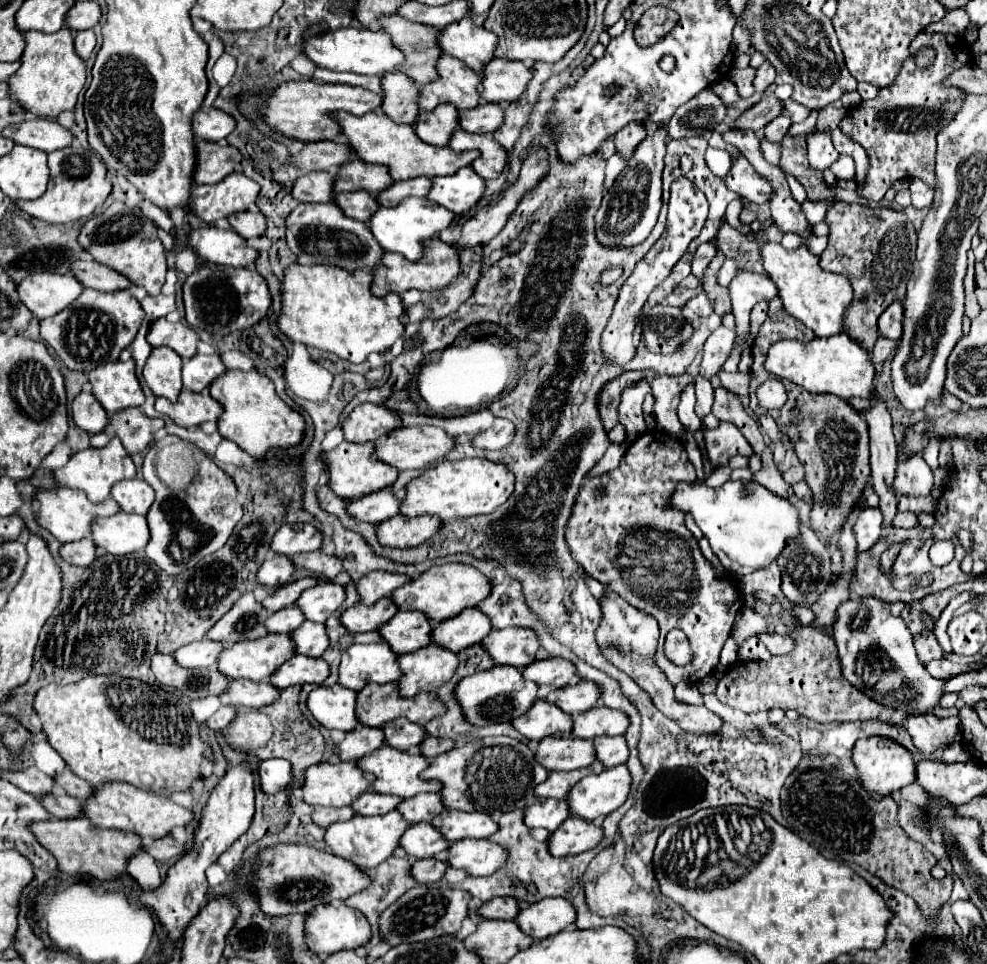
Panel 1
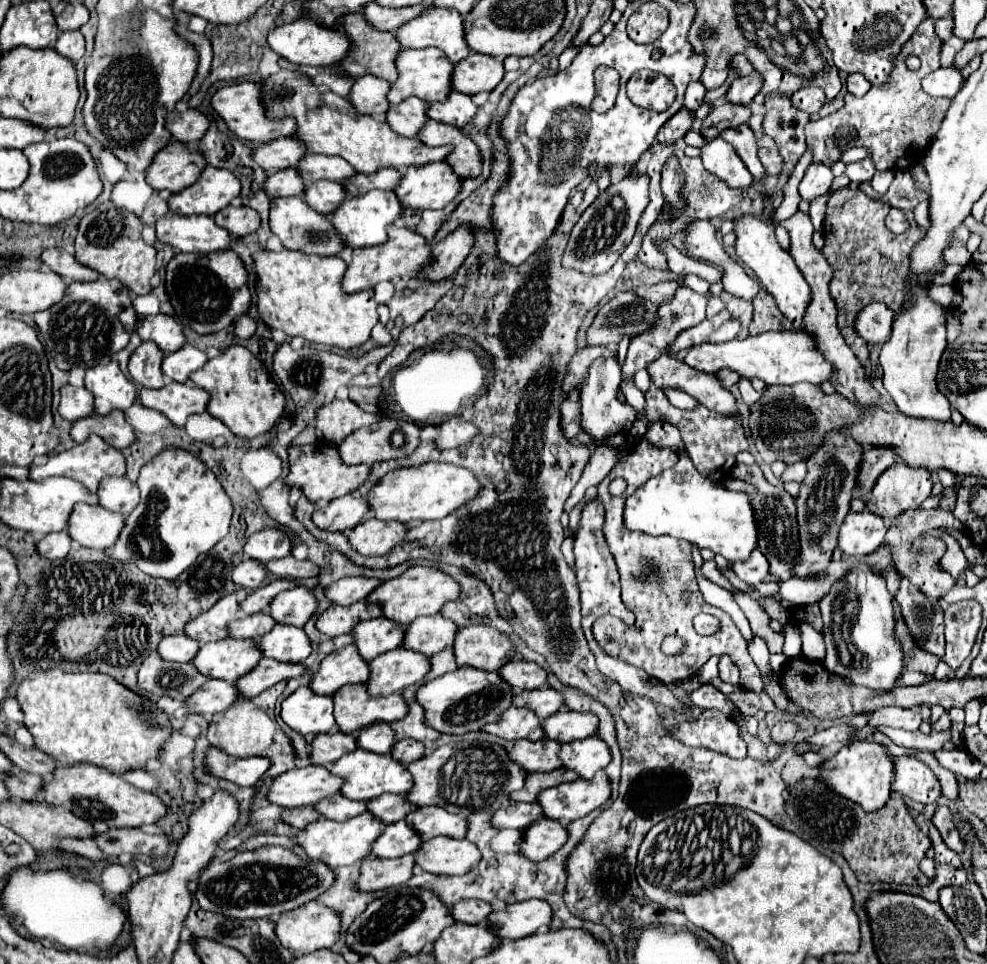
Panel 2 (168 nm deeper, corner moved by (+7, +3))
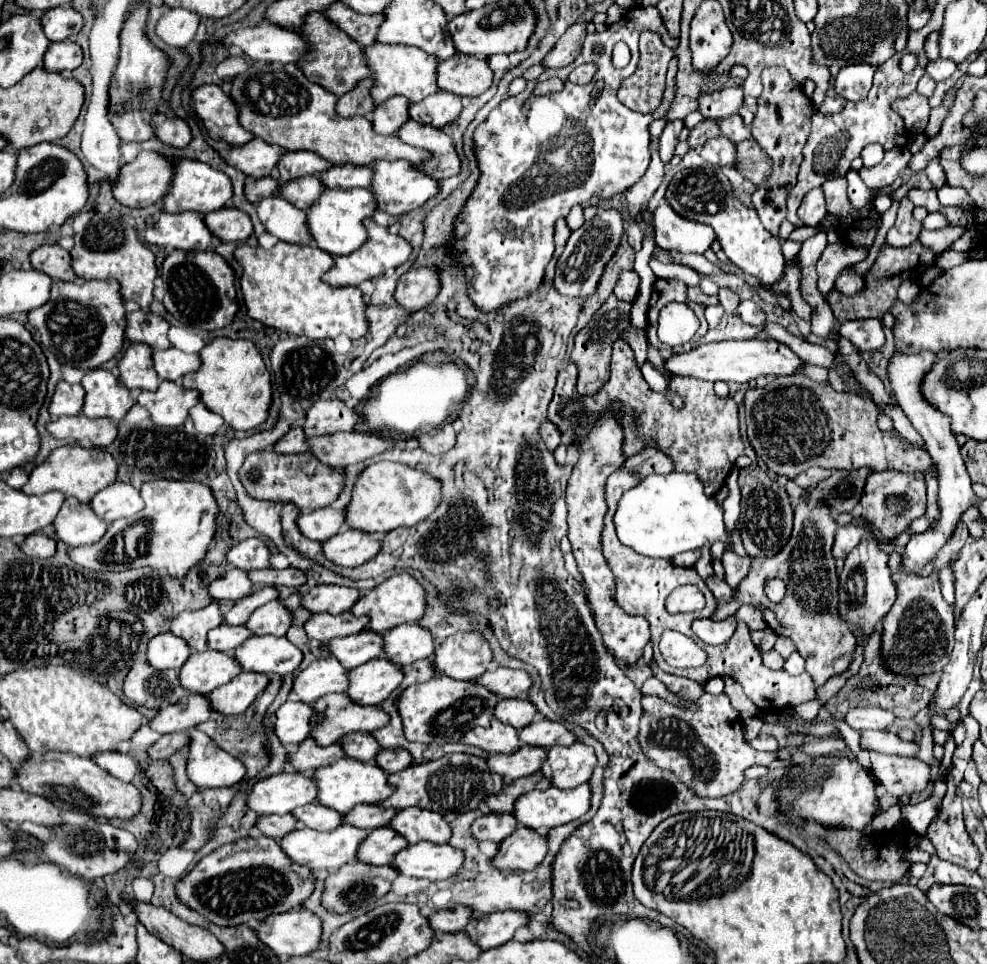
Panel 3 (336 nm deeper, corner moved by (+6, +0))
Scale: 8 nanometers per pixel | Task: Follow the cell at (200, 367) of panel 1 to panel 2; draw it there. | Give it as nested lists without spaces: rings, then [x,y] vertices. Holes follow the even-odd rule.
[[[185,344],[177,352],[171,352],[163,358],[161,370],[167,378],[171,378],[175,382],[187,382],[189,374],[199,370],[205,362],[207,362],[205,352],[201,352],[199,348],[195,348],[191,344]]]

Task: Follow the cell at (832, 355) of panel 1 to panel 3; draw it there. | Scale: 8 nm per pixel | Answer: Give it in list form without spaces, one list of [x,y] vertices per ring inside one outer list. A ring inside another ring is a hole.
[[[742,339],[742,341],[718,341],[694,347],[686,353],[678,353],[666,359],[668,371],[676,375],[688,375],[704,381],[736,381],[748,383],[762,375],[794,375],[804,367],[804,361],[784,343],[774,339]]]

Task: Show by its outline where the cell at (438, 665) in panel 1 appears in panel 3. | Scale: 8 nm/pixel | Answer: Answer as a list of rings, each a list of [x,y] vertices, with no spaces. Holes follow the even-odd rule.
[[[386,657],[370,659],[368,663],[350,671],[348,695],[356,703],[380,705],[402,683],[404,673]]]

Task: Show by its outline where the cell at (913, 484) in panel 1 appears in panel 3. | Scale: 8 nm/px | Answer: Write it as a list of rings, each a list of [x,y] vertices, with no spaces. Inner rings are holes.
[[[880,471],[872,473],[866,481],[862,499],[860,521],[870,523],[884,539],[894,539],[908,529],[910,521],[922,517],[926,511],[926,479],[924,475],[908,475],[900,471]]]

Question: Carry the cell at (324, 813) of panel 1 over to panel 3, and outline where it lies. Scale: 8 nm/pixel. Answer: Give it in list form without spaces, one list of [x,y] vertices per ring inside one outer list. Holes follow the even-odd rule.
[[[288,813],[288,815],[264,815],[258,819],[256,827],[264,835],[280,839],[280,837],[288,835],[288,831],[294,831],[298,827],[298,819],[292,813]]]

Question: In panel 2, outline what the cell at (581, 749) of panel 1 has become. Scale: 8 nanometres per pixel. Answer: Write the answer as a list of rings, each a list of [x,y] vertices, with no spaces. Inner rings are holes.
[[[517,740],[511,746],[507,746],[507,756],[511,762],[519,764],[525,772],[551,772],[555,768],[561,768],[559,762],[559,742],[555,740]]]

